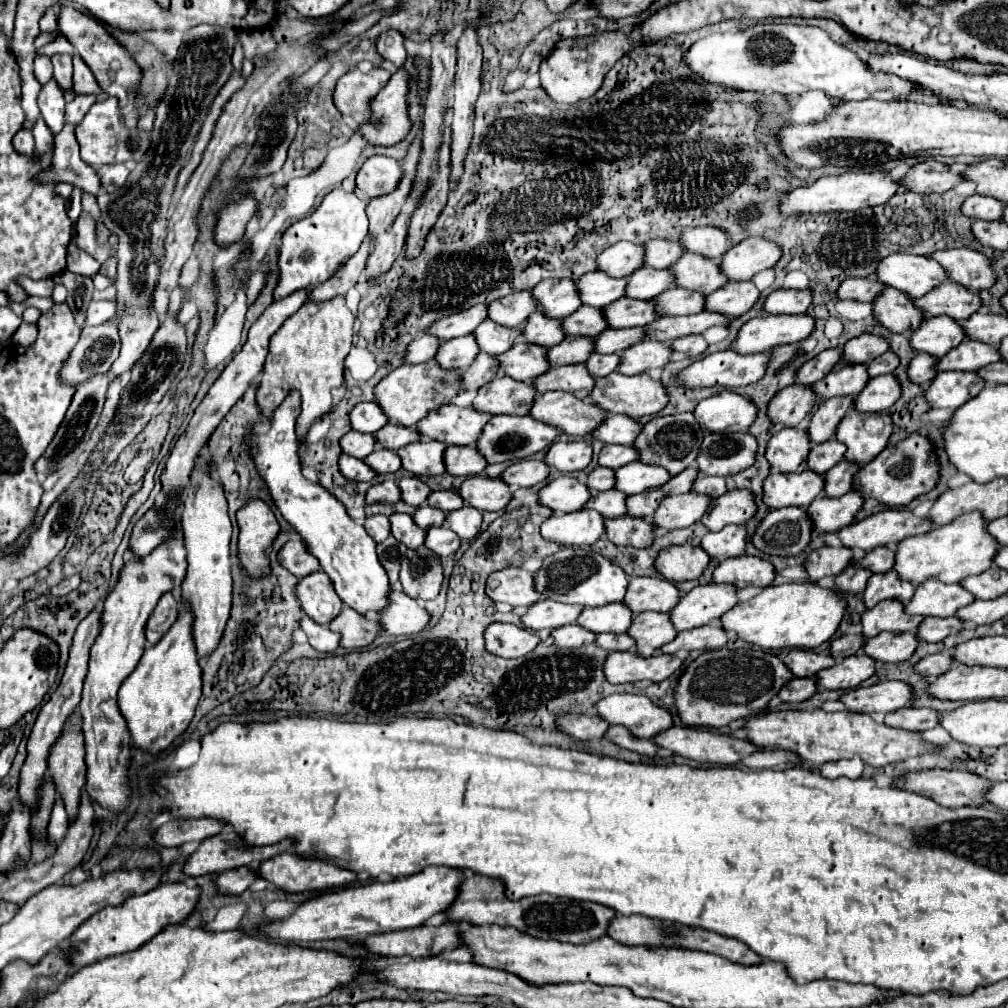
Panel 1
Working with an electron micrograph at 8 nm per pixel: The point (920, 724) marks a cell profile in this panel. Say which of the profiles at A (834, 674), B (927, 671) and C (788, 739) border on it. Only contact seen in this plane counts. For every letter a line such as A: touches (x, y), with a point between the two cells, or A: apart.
A: apart
B: apart
C: touches (896, 727)

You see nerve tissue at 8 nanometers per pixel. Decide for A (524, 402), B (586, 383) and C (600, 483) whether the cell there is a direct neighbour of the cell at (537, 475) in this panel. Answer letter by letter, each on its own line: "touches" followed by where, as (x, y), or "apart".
A: apart
B: apart
C: apart

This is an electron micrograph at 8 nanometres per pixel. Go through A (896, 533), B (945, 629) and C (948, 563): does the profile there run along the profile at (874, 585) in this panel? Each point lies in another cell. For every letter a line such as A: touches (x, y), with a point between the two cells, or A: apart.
A: apart
B: apart
C: touches (903, 579)

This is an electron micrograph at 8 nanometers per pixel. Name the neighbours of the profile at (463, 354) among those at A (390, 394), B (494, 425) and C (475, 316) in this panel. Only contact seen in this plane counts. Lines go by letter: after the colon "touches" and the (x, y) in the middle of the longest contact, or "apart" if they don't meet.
A: touches (443, 366)
B: apart
C: touches (457, 337)

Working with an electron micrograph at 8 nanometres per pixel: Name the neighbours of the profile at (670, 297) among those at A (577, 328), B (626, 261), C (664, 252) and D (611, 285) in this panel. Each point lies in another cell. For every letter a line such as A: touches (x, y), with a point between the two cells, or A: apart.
A: apart
B: apart
C: apart
D: apart

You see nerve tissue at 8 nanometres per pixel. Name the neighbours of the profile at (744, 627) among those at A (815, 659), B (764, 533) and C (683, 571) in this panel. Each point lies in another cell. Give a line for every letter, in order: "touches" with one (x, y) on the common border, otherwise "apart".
A: touches (801, 648)
B: apart
C: apart

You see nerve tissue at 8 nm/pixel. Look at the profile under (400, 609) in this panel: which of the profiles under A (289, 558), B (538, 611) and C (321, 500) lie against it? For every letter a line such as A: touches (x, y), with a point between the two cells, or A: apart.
A: apart
B: apart
C: touches (387, 600)

